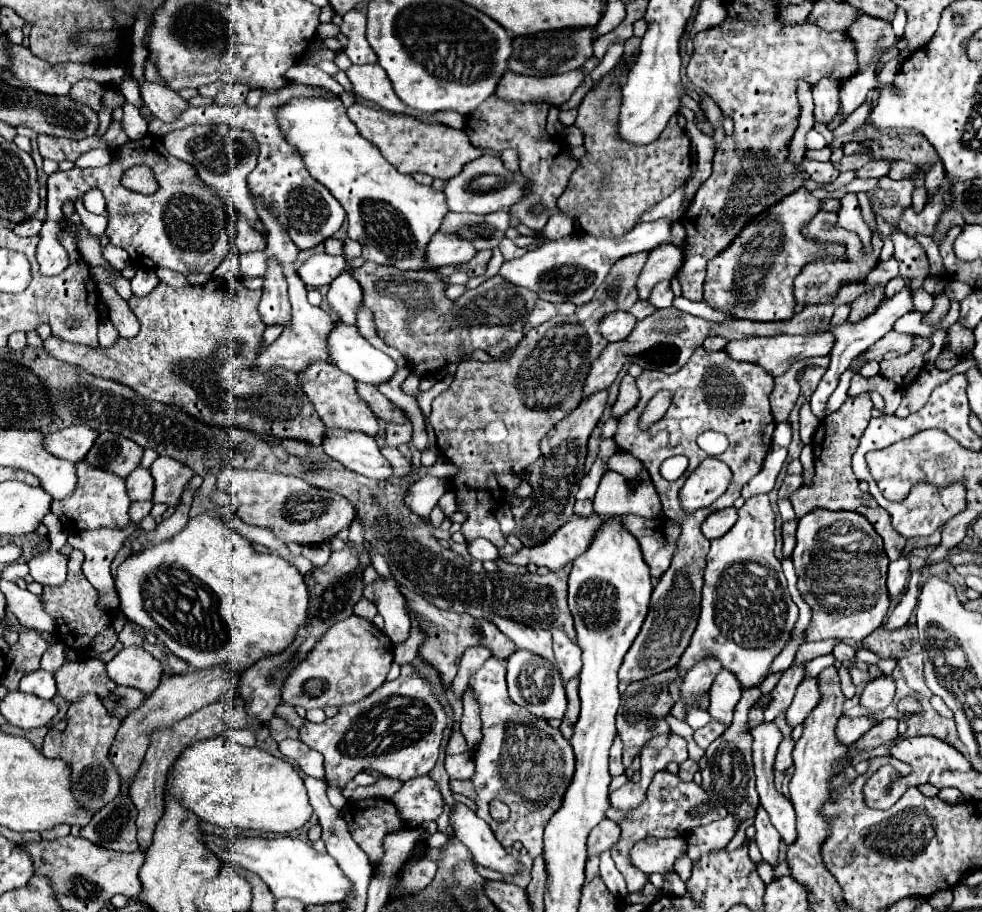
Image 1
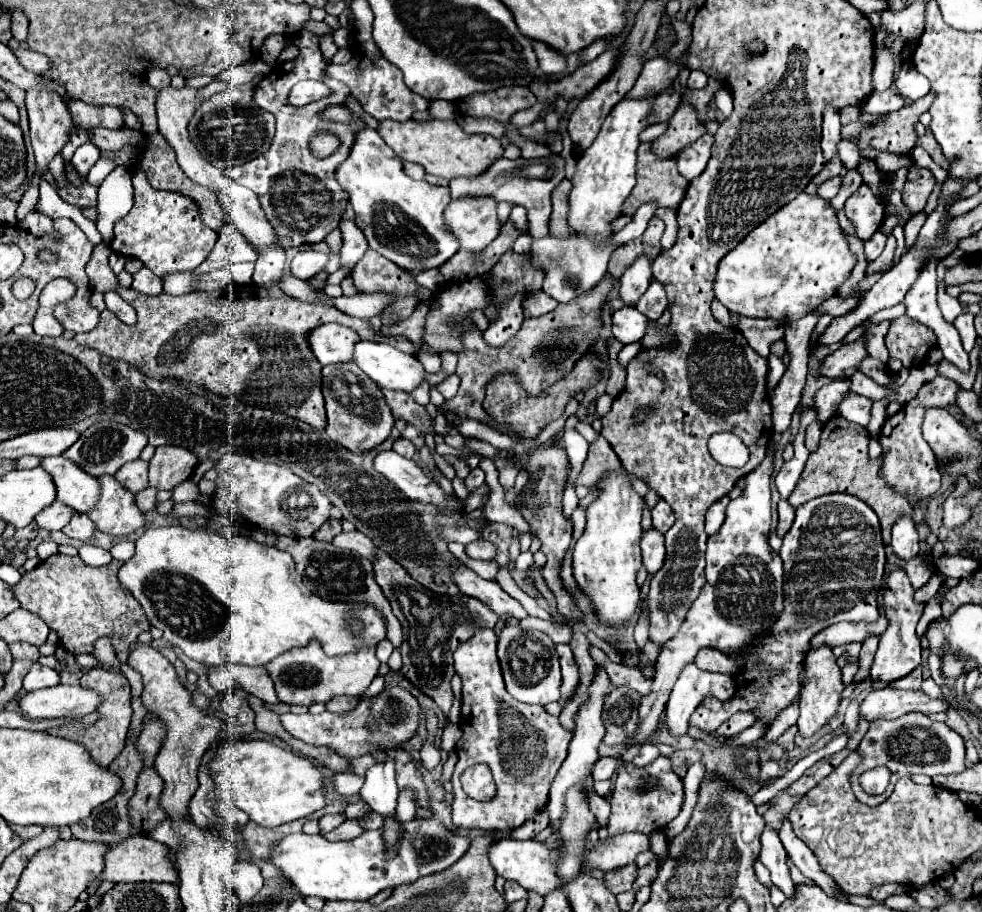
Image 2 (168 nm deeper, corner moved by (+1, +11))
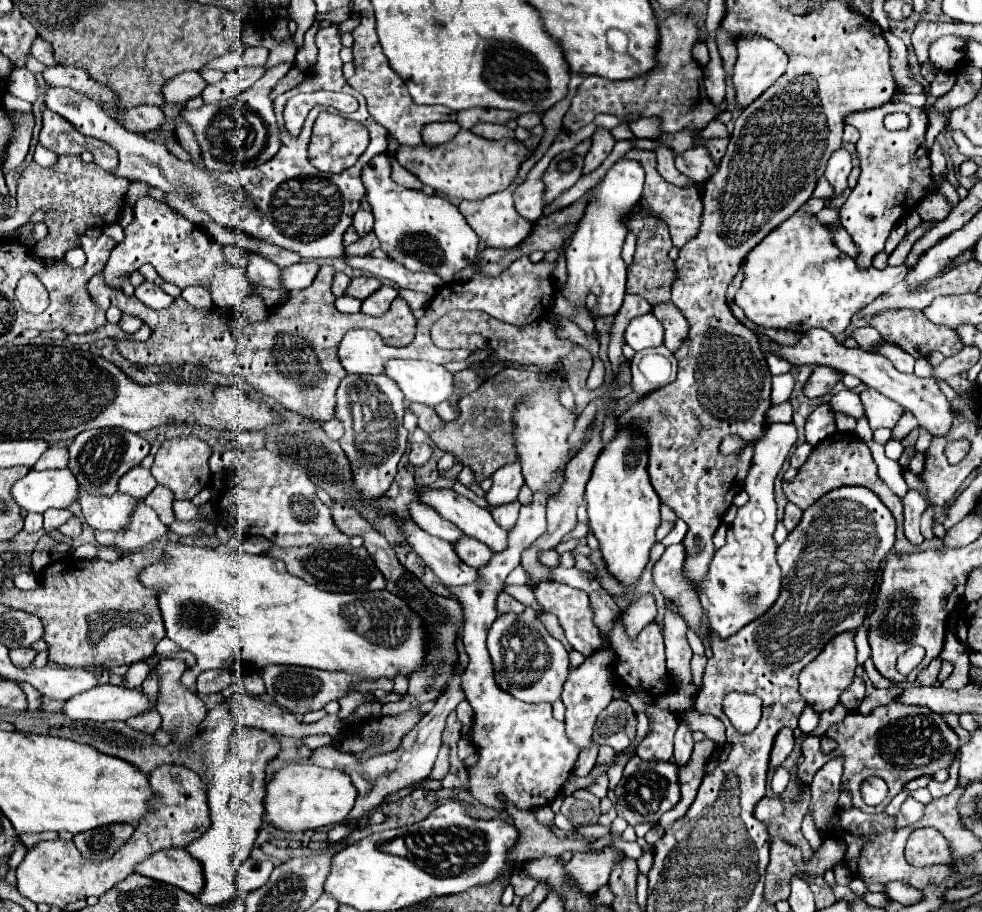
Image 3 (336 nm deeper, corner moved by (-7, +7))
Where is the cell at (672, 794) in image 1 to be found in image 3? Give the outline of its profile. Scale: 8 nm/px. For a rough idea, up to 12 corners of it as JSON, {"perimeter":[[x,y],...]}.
{"perimeter":[[625,764],[617,816],[657,824],[679,800],[677,764]]}

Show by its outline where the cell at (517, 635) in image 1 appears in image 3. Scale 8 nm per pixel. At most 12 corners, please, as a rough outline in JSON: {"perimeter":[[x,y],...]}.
{"perimeter":[[411,522],[407,542],[445,586],[477,584],[453,544]]}

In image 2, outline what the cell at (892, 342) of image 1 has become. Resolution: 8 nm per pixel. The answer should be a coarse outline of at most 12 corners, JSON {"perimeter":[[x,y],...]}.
{"perimeter":[[863,338],[843,344],[817,368],[817,374],[849,378],[865,356]]}

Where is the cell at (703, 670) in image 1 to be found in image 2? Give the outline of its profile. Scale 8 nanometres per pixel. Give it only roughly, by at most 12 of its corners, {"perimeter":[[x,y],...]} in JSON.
{"perimeter":[[687,664],[667,702],[671,736],[687,734],[699,700],[735,694],[735,680]]}

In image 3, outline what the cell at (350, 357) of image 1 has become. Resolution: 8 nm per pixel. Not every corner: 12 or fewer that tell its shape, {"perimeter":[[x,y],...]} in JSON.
{"perimeter":[[389,360],[407,402],[435,406],[453,374],[421,360]]}

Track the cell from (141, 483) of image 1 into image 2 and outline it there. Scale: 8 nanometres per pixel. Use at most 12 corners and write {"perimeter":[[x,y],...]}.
{"perimeter":[[127,462],[115,480],[127,490],[147,488],[147,462]]}

